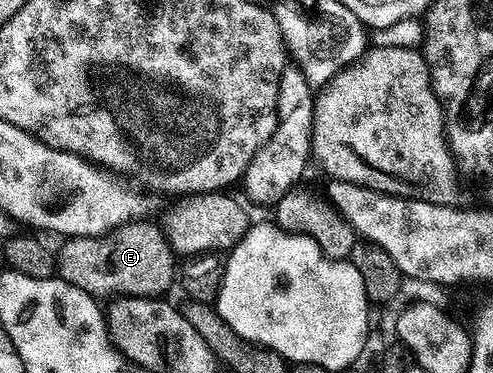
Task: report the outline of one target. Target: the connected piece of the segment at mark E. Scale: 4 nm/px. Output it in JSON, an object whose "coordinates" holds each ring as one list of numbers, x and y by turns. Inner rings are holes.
{"coordinates":[[149,219,136,220,133,224,122,224,105,232,103,236,71,236,61,241,62,249,56,252,56,272,72,286,84,290,95,298,113,298,116,296,149,296,161,297,170,287,176,284,176,253,170,246,165,231]]}

